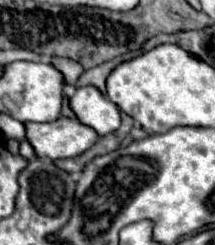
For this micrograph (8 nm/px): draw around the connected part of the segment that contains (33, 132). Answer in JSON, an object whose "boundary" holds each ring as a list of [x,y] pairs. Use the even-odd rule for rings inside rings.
{"boundary":[[[60,117],[52,123],[26,123],[26,131],[36,155],[46,155],[52,161],[78,157],[98,141],[94,129],[68,117]]]}

